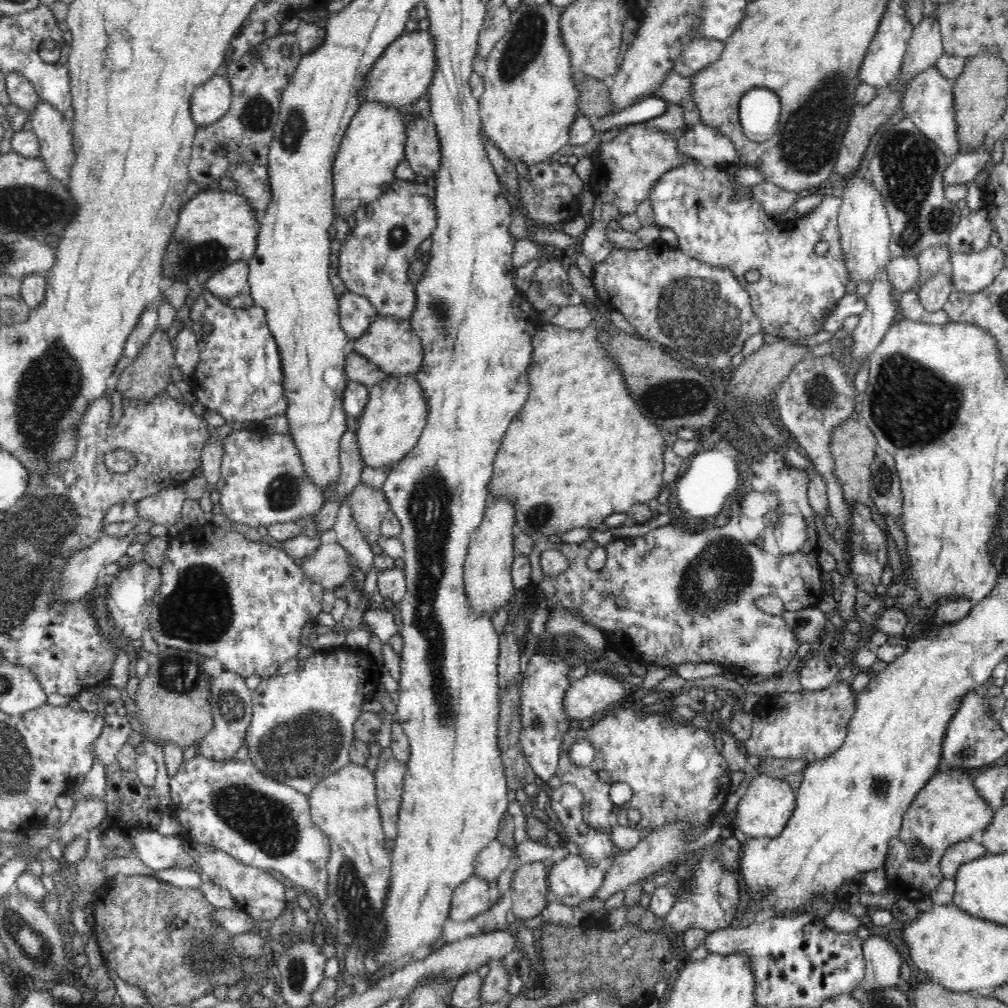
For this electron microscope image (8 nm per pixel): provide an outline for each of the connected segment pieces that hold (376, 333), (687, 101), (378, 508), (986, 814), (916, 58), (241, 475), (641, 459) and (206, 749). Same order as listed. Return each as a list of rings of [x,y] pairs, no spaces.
[[[376,314],[370,326],[362,332],[362,336],[349,340],[346,350],[364,356],[392,377],[414,377],[422,364],[423,352],[420,337],[412,330],[412,325],[406,318]]]
[[[671,71],[665,75],[663,84],[658,86],[651,96],[666,101],[666,104],[678,104],[682,108],[685,129],[691,129],[698,123],[700,113],[694,101],[690,99],[692,85],[688,77],[679,76]]]
[[[358,484],[349,496],[349,504],[356,527],[368,541],[373,553],[381,554],[381,525],[385,515],[391,511],[383,490],[372,490],[366,485]]]
[[[937,772],[914,796],[904,812],[899,835],[889,842],[885,860],[887,887],[896,896],[913,902],[928,897],[942,882],[938,862],[945,850],[970,839],[970,834],[982,831],[990,824],[994,810],[978,794],[972,781],[965,772]]]
[[[932,17],[929,20],[922,20],[915,26],[909,46],[902,60],[898,75],[889,83],[891,90],[902,92],[905,87],[925,69],[937,64],[937,60],[945,54],[943,50],[943,39],[940,33],[940,26],[937,19]]]
[[[246,429],[230,431],[222,439],[220,477],[226,483],[220,491],[222,517],[255,529],[314,517],[325,504],[323,492],[304,475],[296,445],[284,433],[260,434],[260,430],[250,432]]]
[[[546,323],[538,327],[535,335],[532,336],[532,354],[530,354],[530,364],[528,364],[528,384],[529,395],[522,410],[514,417],[510,423],[506,434],[502,438],[500,448],[494,456],[492,462],[492,476],[487,485],[488,502],[509,502],[513,504],[516,516],[514,529],[520,530],[532,538],[546,538],[546,536],[562,536],[574,528],[588,528],[592,531],[600,528],[606,520],[619,513],[626,513],[635,506],[656,499],[663,485],[662,470],[664,462],[662,454],[666,448],[666,442],[660,434],[656,425],[648,422],[640,410],[636,410],[636,402],[630,398],[622,373],[616,369],[614,361],[606,355],[602,345],[598,343],[598,327],[590,325],[581,330],[562,329],[554,323]]]
[[[223,671],[219,675],[210,676],[210,711],[212,711],[212,728],[197,745],[197,754],[209,759],[230,759],[234,752],[242,746],[250,718],[252,716],[252,701],[250,689],[246,687],[244,676],[237,672]]]

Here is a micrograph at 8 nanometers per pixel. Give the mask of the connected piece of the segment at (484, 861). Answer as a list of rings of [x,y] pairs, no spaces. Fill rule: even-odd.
[[[494,839],[478,855],[474,864],[474,875],[486,880],[486,883],[495,881],[508,868],[510,860],[512,860],[512,849]]]

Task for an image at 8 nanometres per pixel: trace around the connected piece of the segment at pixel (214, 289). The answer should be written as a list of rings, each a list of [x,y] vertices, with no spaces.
[[[236,261],[216,273],[204,286],[214,297],[218,297],[220,301],[226,303],[226,300],[246,292],[248,272],[248,261]]]

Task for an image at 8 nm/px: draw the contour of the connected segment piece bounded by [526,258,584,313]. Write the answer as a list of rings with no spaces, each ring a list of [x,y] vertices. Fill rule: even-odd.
[[[549,258],[534,271],[531,288],[526,297],[537,313],[546,310],[548,306],[560,308],[584,302],[570,284],[566,270],[553,258]]]

